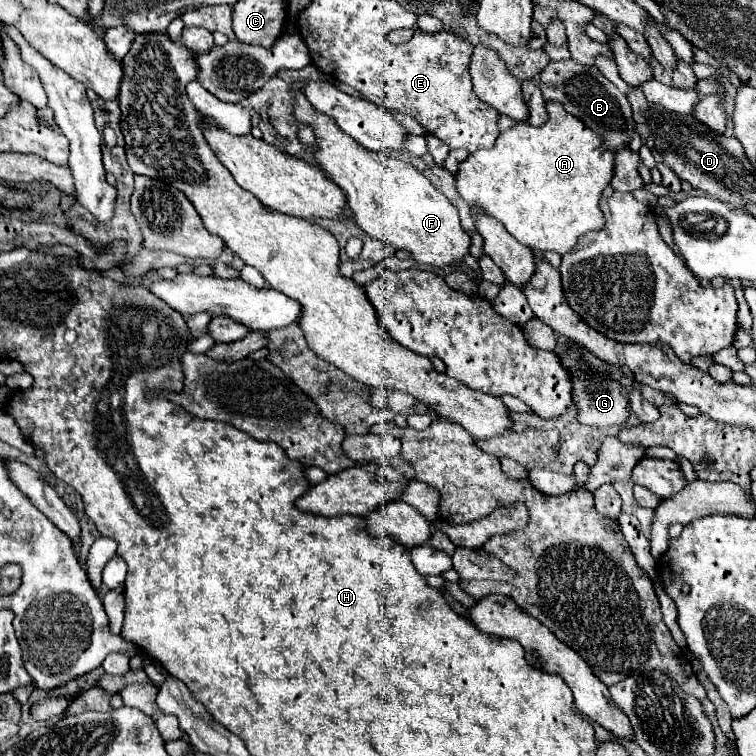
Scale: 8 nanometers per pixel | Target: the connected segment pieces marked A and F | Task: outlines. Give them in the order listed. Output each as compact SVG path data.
M547 102L547 112L549 120L543 126L535 128L527 122L517 122L515 126L499 132L493 148L471 154L463 164L459 164L455 188L471 188L471 192L465 196L467 204L497 218L521 244L539 252L553 250L563 256L583 234L601 230L605 224L605 218L599 210L599 198L603 188L613 178L613 154L603 150L601 138L585 128L581 120L569 116L561 104Z
M303 82L291 84L291 90L297 94L295 116L301 124L315 128L319 148L315 158L331 180L343 188L355 224L369 236L409 252L419 264L433 268L461 264L469 254L471 236L463 230L457 208L411 164L379 154L383 152L365 150L351 136L343 134L329 116L313 110L299 92L301 84Z

